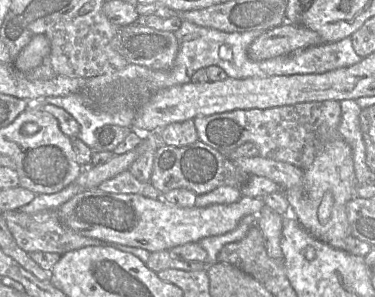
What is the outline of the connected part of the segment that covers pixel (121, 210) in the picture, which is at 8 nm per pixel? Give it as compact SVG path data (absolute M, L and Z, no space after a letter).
M100 189L82 191L57 209L60 221L74 232L104 242L114 242L151 252L170 250L202 238L228 233L248 215L258 215L265 207L262 198L242 196L232 204L207 207L179 207L163 199L139 194L108 193Z

